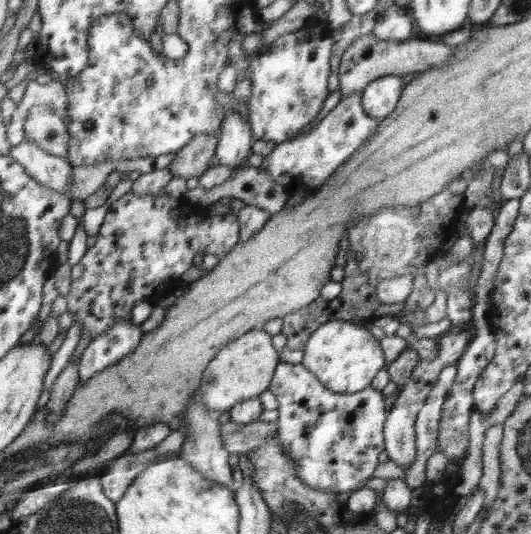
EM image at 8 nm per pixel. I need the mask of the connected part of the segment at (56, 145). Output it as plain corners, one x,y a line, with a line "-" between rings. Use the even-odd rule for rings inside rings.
36,105
29,109
26,113
23,130
25,132
25,138
28,138
30,142
38,144
48,154
59,156
68,161
69,132
67,131
67,124
64,123
62,115
54,113
54,107
52,105

